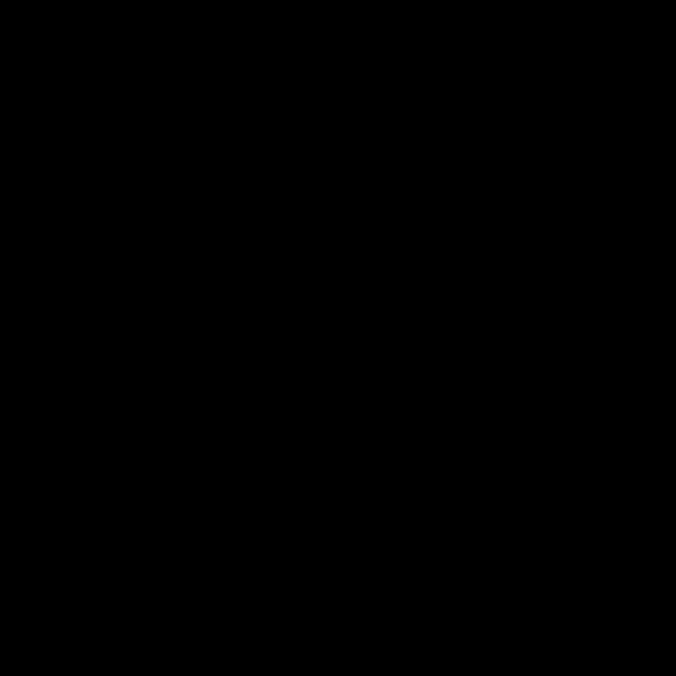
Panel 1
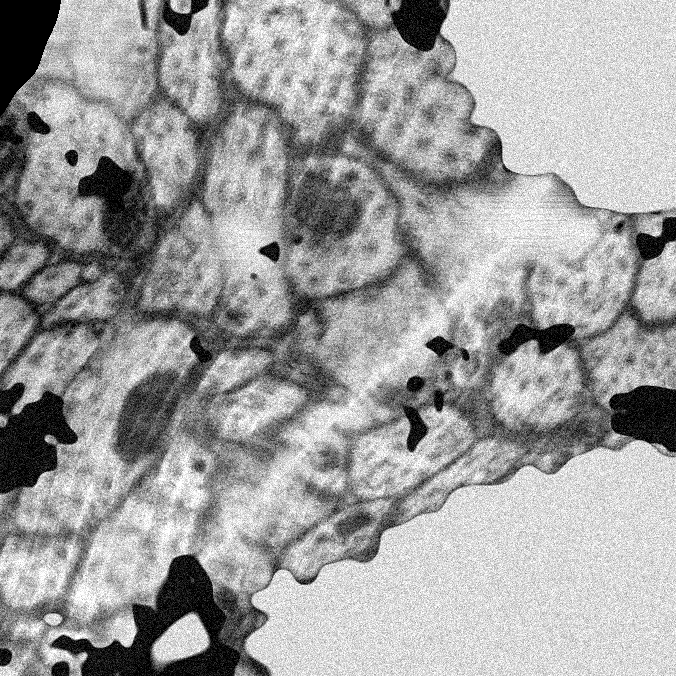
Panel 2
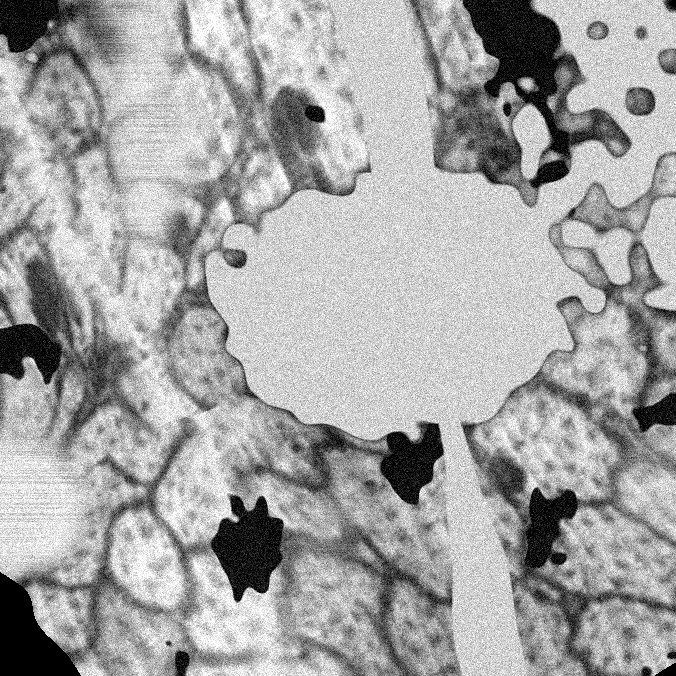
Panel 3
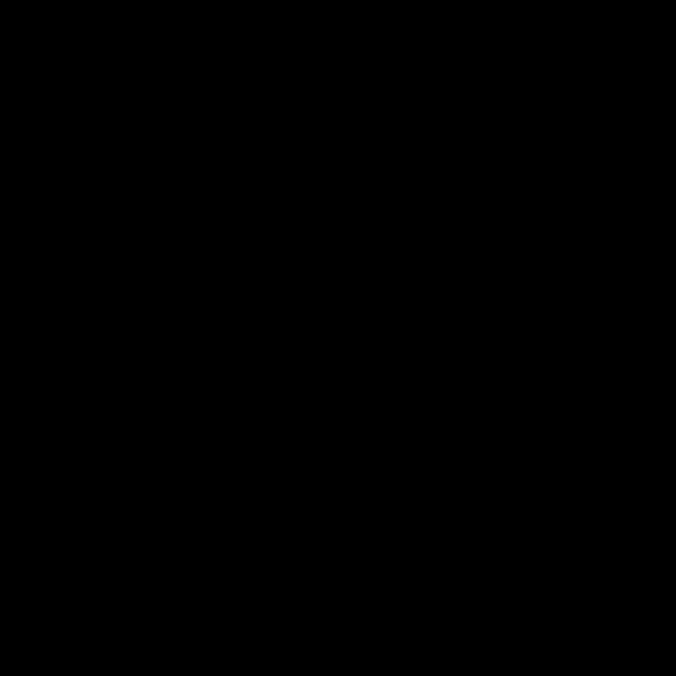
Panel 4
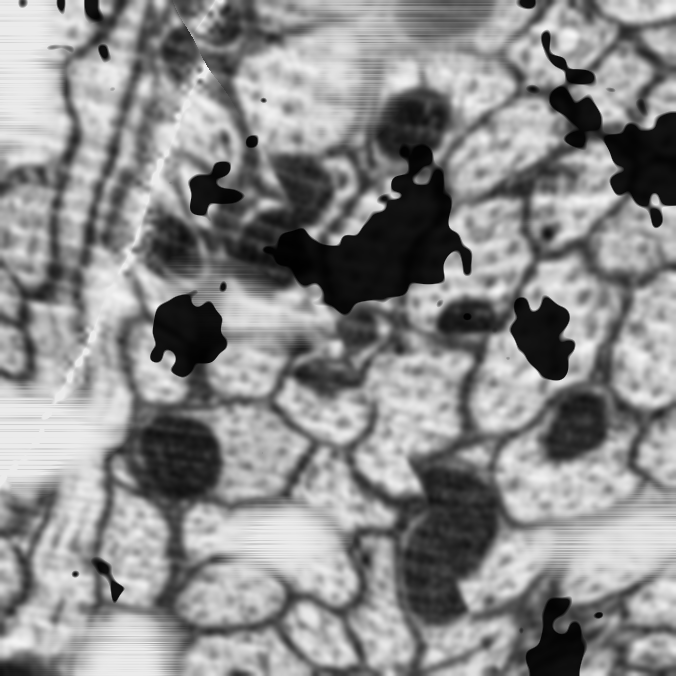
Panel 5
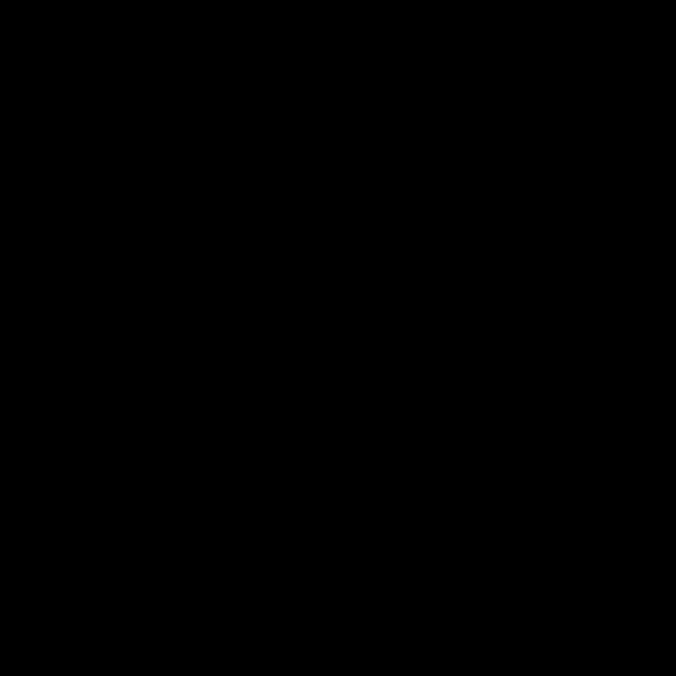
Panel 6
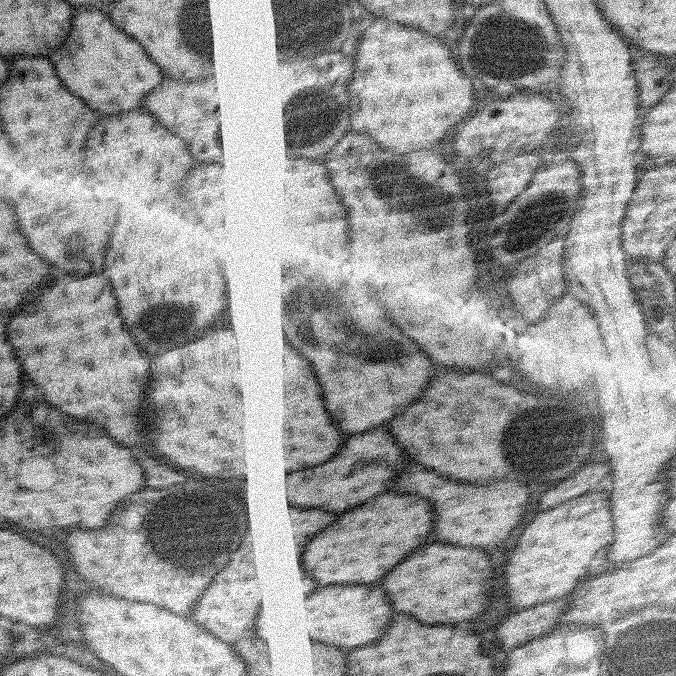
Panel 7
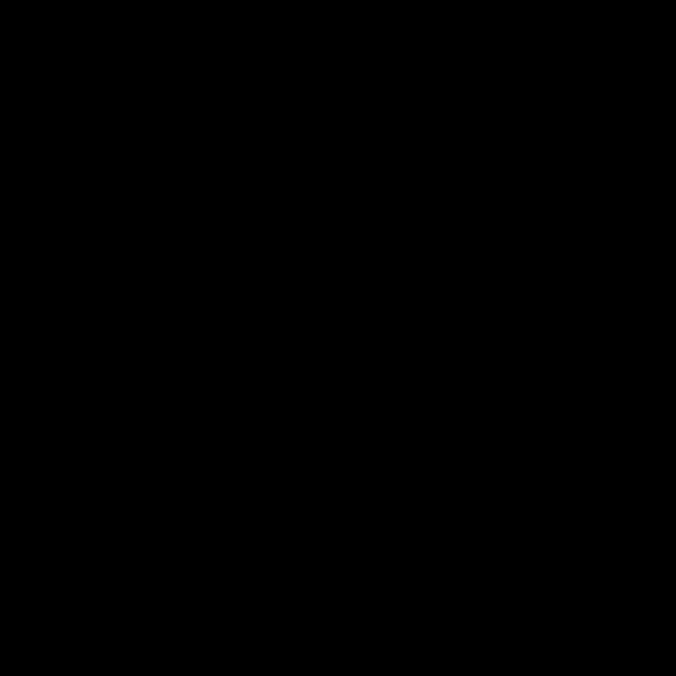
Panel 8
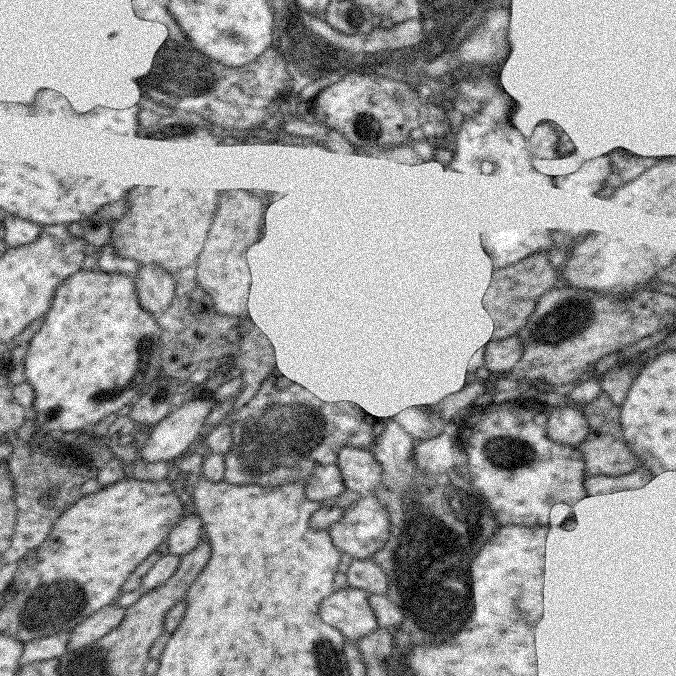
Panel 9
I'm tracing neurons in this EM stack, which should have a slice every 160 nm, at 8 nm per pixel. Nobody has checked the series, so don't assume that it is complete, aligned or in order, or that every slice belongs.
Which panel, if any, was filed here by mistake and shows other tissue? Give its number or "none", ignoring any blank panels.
9

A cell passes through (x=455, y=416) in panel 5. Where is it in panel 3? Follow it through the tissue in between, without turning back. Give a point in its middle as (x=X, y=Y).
(x=418, y=514)

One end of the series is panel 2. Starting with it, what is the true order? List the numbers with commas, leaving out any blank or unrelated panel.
2, 3, 7, 5

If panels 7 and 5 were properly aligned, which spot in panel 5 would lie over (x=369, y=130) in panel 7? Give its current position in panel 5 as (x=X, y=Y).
(x=353, y=129)

